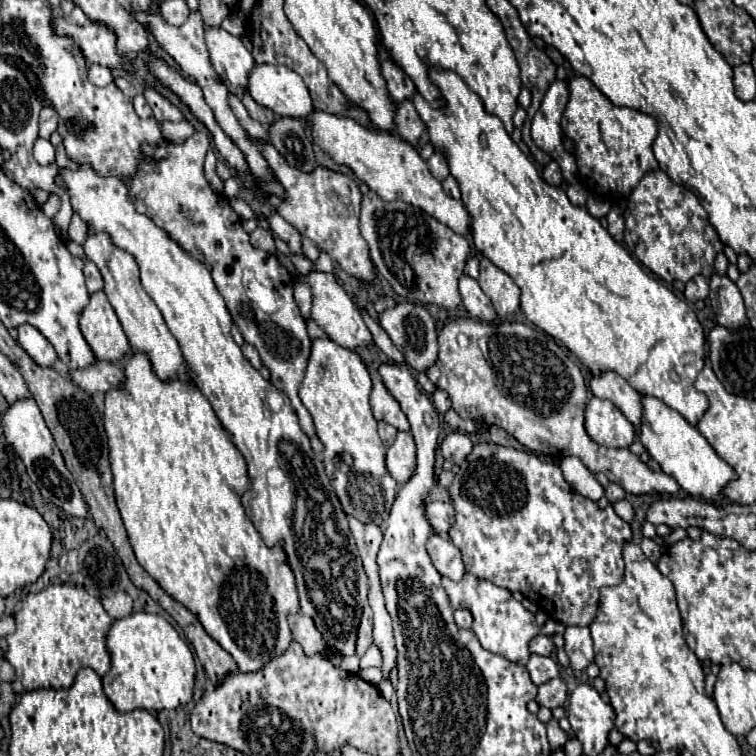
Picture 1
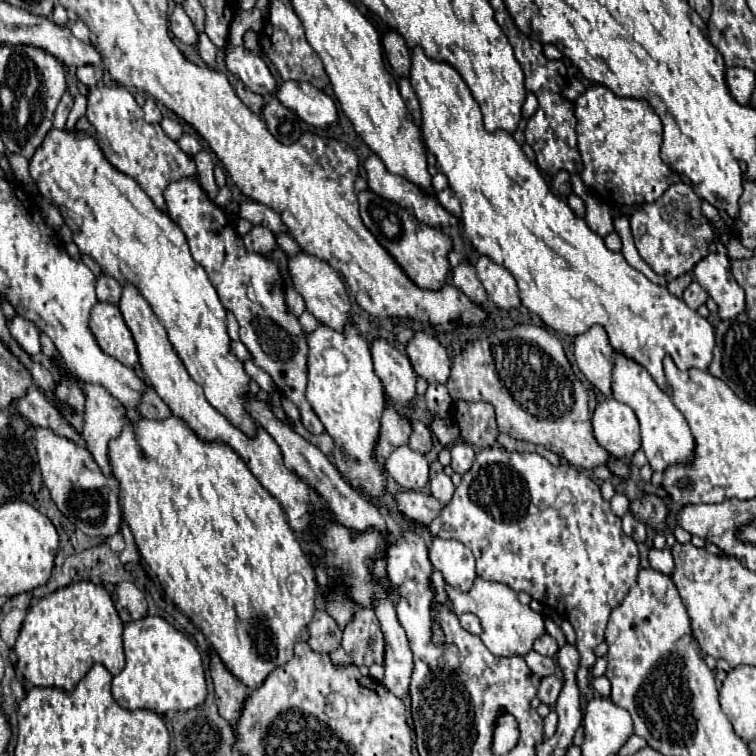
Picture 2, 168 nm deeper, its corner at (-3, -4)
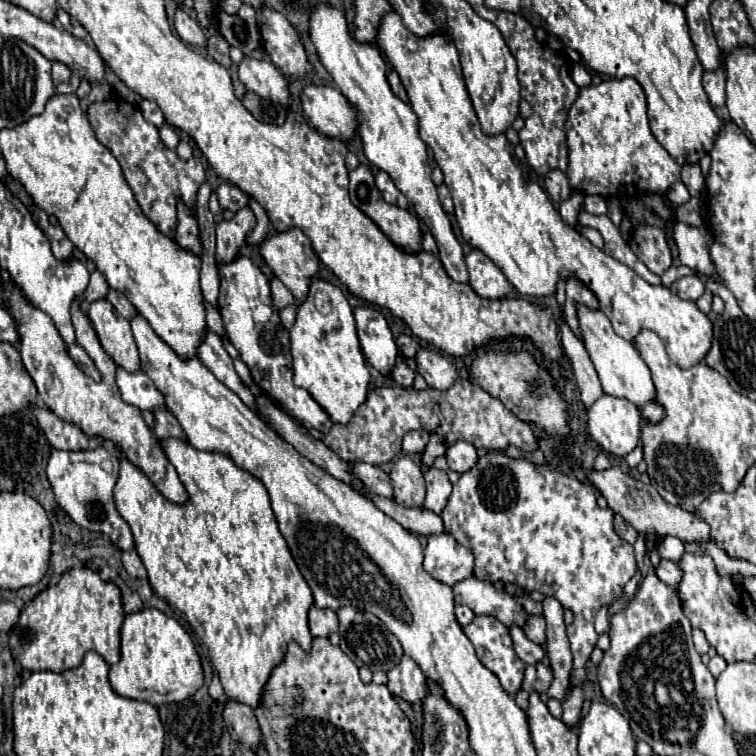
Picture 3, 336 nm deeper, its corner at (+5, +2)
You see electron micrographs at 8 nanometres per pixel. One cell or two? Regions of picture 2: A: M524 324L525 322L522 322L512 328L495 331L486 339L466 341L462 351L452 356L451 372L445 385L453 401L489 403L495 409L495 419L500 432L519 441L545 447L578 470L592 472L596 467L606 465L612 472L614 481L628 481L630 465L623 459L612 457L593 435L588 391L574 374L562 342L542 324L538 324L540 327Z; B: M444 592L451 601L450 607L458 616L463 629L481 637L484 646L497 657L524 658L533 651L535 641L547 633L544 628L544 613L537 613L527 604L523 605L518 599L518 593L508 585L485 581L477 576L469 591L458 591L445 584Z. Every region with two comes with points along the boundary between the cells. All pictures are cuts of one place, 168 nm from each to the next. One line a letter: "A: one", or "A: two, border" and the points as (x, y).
A: one
B: two, border (458, 616), (463, 612), (471, 612), (479, 620), (481, 633), (478, 635)

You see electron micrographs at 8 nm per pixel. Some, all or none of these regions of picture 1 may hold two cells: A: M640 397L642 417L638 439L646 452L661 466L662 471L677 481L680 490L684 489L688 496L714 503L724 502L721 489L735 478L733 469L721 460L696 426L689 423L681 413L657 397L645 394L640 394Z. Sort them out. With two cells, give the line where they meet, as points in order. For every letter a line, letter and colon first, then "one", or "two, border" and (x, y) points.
A: one

